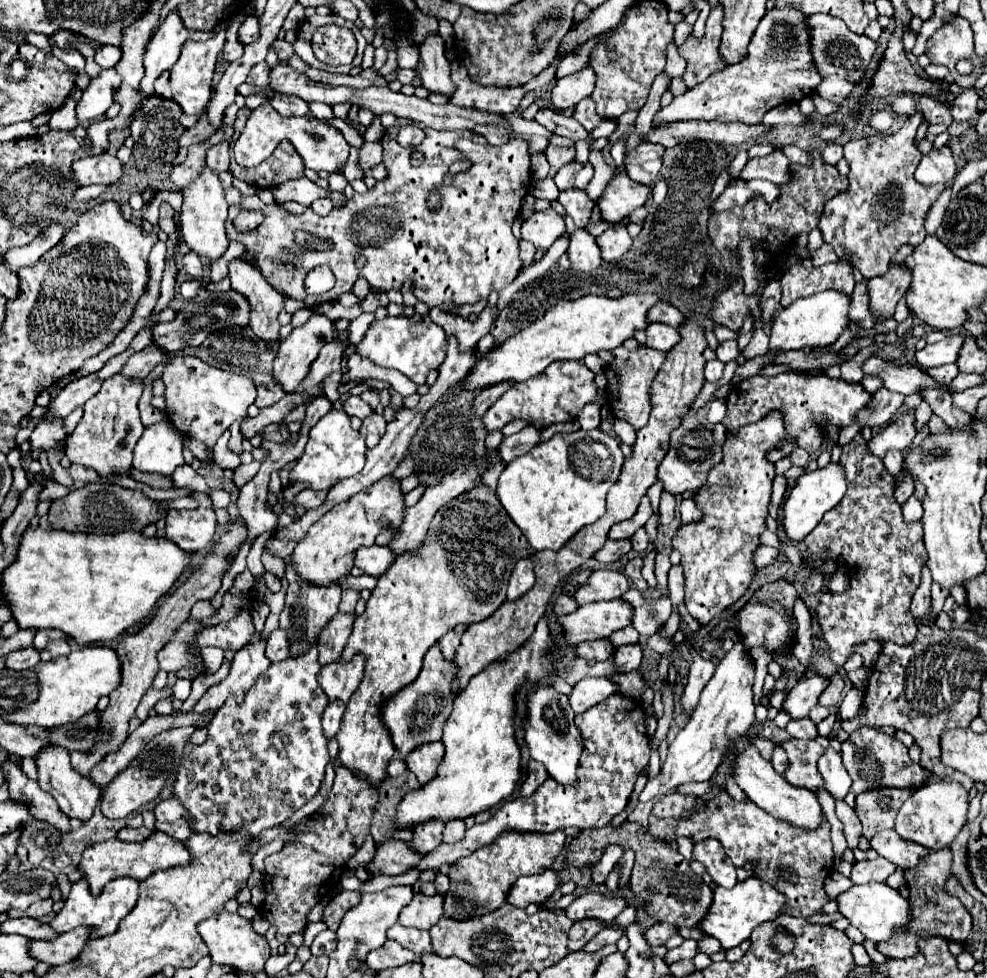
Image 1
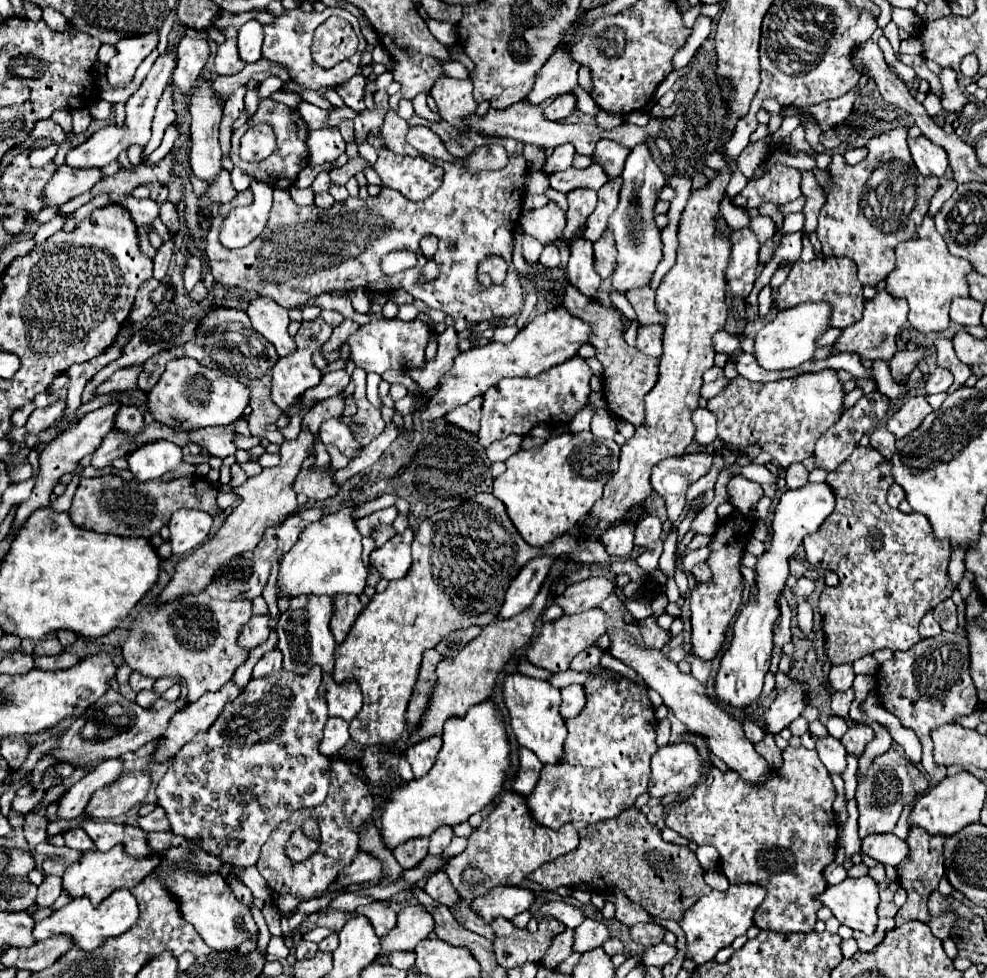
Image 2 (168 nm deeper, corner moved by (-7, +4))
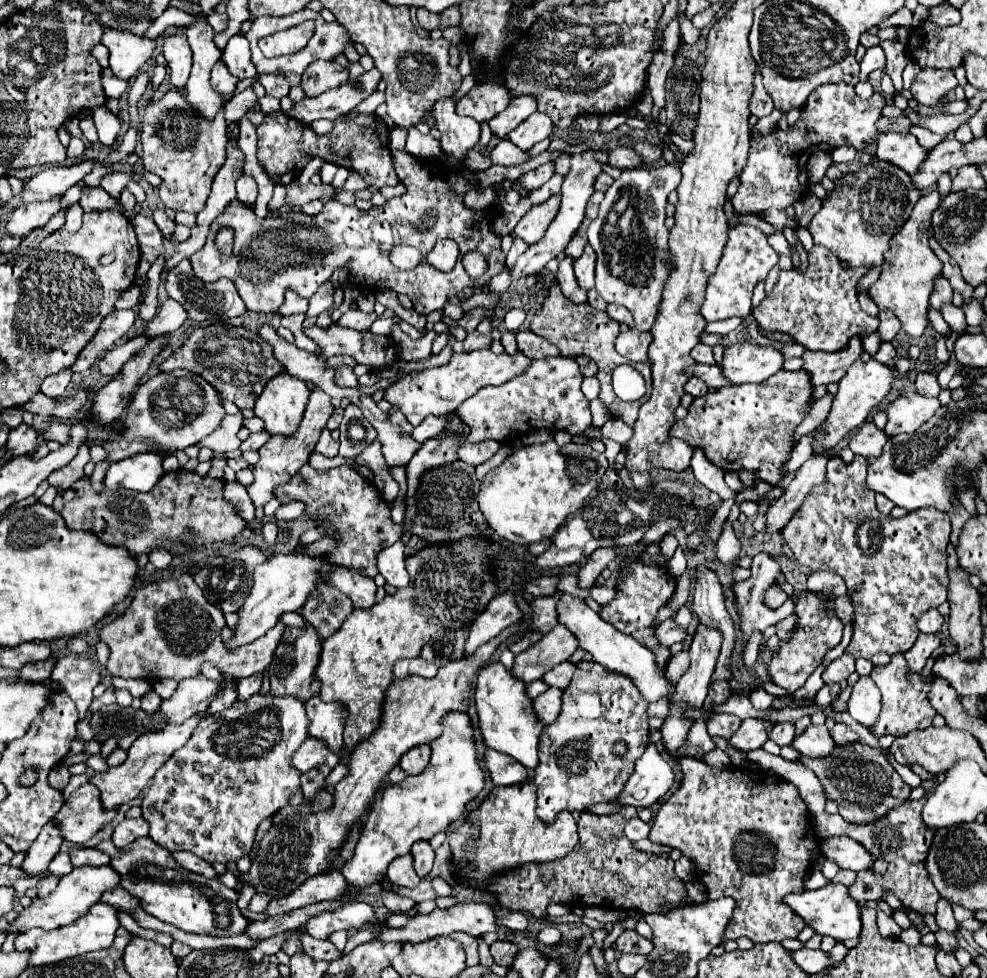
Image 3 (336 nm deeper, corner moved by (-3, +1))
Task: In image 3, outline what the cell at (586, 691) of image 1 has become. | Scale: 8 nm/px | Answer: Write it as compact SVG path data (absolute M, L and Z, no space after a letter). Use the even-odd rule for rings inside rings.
M550 687L546 693L538 695L534 699L534 705L536 705L536 713L540 713L540 719L544 719L544 723L554 723L560 715L560 709L562 709L562 693L560 689L556 687Z

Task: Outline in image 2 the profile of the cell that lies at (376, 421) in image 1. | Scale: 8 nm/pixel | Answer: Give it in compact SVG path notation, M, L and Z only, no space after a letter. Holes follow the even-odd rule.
M356 390L356 392L352 394L352 398L354 398L354 402L356 402L358 412L352 416L350 430L352 430L354 438L356 438L356 442L360 442L360 446L366 446L366 444L370 444L378 434L382 434L386 422L382 420L380 410L368 402L364 390Z

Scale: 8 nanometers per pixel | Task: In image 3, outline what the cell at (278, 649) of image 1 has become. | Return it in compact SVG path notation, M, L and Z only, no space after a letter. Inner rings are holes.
M254 673L252 677L244 677L238 681L238 699L248 699L252 693L258 693L262 687L262 673Z

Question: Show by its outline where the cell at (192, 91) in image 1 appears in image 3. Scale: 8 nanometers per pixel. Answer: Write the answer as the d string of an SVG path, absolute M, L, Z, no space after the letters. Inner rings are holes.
M176 31L176 35L164 39L164 57L170 69L170 83L176 89L182 89L186 85L192 65L192 49L182 33L184 31Z

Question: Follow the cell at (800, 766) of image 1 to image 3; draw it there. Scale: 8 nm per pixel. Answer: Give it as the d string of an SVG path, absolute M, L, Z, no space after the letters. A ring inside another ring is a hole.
M688 755L680 757L680 767L684 771L684 779L674 795L658 809L650 841L676 847L684 853L684 857L692 859L698 865L696 877L706 885L710 899L726 895L736 899L736 911L728 923L724 941L738 937L750 937L754 943L796 939L806 923L784 903L784 897L806 891L804 877L812 871L814 855L820 851L820 839L812 827L810 811L798 789L782 777L762 769L730 767L720 771Z

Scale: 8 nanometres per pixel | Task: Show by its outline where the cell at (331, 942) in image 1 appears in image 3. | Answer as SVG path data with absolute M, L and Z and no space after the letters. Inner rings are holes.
M304 935L304 937L300 937L300 941L302 941L302 947L304 947L304 953L310 955L312 959L334 961L334 959L340 959L342 957L342 953L328 939L320 941L320 939L314 939L310 935Z

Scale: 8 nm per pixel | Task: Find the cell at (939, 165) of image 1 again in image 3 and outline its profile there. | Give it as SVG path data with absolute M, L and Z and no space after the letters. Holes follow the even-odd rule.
M888 131L878 135L876 157L892 161L894 165L900 165L900 169L904 169L908 175L914 175L928 157L928 149L924 149L912 133Z

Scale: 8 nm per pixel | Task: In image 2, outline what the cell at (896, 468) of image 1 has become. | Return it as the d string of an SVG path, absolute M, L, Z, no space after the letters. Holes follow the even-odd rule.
M878 426L876 430L872 430L872 434L870 434L870 446L874 448L874 450L878 450L880 454L884 454L884 458L892 458L892 454L894 454L894 436L886 430L886 426Z

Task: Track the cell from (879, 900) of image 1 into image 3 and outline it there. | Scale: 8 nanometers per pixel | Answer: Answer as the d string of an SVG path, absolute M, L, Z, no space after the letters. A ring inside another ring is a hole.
M828 883L826 887L818 891L806 891L800 895L790 895L786 897L786 903L804 917L804 921L814 927L816 933L820 935L830 935L838 941L844 939L858 939L862 931L862 919L860 919L860 905L856 899L848 893L848 887L842 883Z

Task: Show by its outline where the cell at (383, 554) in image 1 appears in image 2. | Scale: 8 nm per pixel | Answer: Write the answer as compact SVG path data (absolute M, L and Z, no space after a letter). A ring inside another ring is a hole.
M406 528L404 534L396 534L396 538L390 538L380 550L372 552L370 556L372 566L376 566L386 580L398 580L408 574L412 566L412 556L410 556L412 538L414 532Z

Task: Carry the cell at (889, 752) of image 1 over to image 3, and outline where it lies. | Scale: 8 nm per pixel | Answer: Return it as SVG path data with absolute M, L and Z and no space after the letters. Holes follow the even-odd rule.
M836 723L832 729L830 729L830 735L834 739L836 745L846 745L846 743L856 743L858 741L858 735L854 731L850 731L846 725L842 723Z

